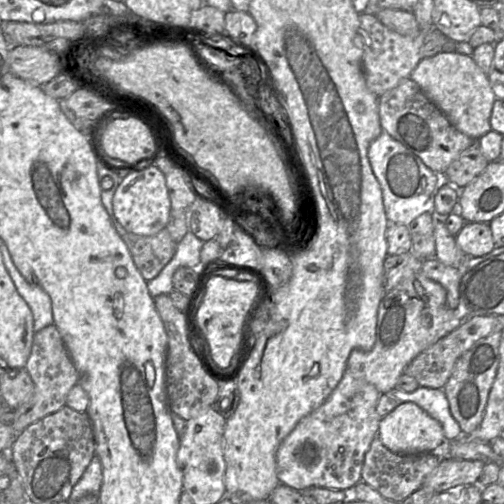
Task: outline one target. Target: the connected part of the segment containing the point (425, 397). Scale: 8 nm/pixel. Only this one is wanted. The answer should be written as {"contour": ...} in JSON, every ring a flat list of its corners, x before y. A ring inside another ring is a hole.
{"contour":[[419,386,413,392,405,392,395,387,387,395,396,401,413,402,440,422,446,440,455,440,462,434,459,423,451,414,449,402,443,389]]}

